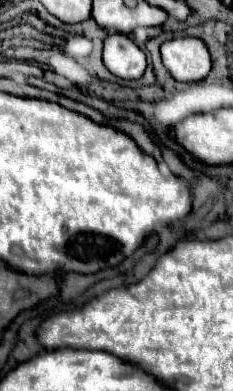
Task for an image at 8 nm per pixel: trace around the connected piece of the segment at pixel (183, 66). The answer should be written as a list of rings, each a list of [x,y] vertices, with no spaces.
[[[195,36],[167,40],[161,46],[165,68],[179,82],[203,80],[211,70],[211,56],[207,44]]]

